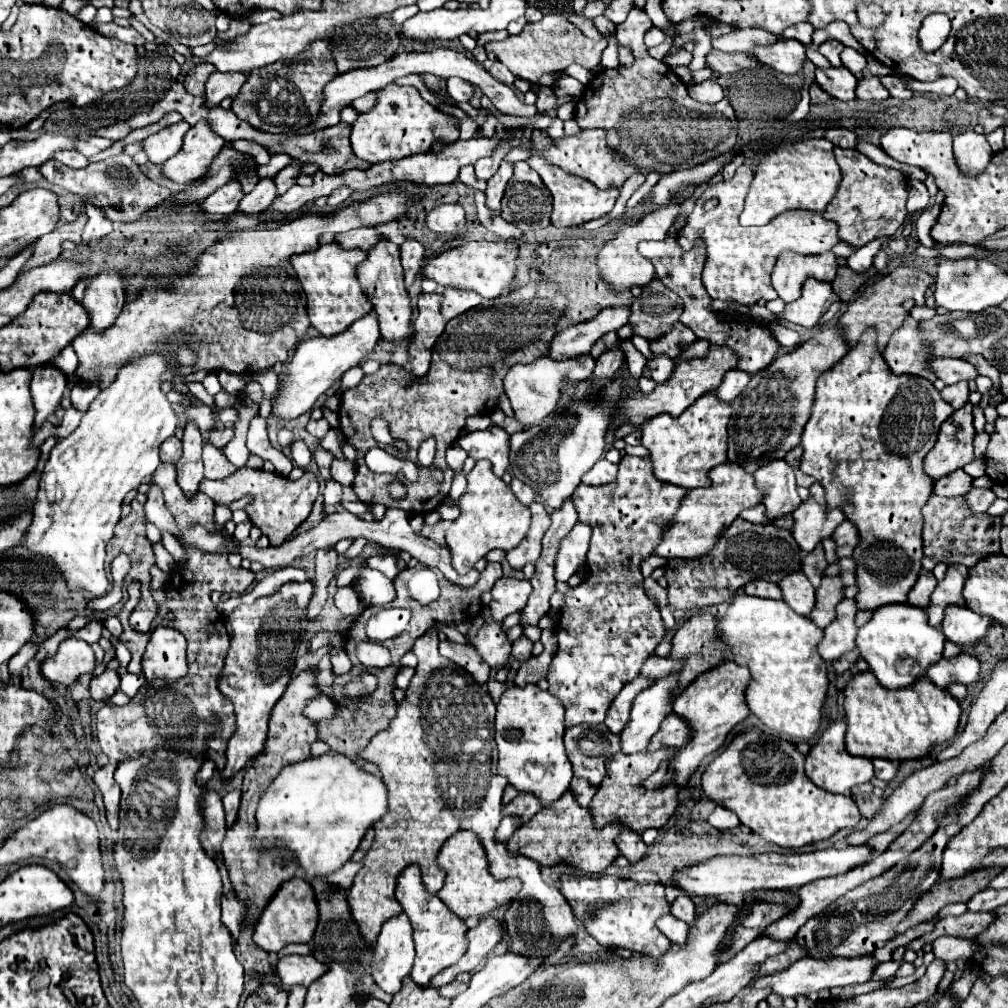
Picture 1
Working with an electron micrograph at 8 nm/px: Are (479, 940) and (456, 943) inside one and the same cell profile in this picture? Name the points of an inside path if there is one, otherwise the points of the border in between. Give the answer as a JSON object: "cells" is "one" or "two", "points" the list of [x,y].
{"cells":"two","points":[[429,986],[430,981],[440,971],[455,965],[464,956],[469,945],[466,935],[470,925]]}

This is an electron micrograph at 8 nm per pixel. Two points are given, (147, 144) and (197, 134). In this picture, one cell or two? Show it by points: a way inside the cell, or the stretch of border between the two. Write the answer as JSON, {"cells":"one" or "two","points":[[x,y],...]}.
{"cells":"two","points":[[162,166],[170,157],[180,152],[184,135],[191,126]]}

